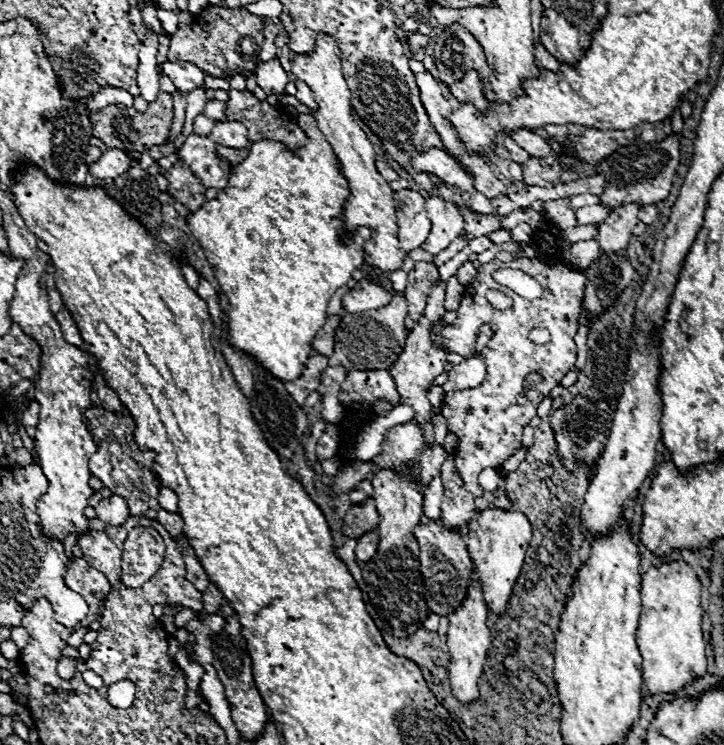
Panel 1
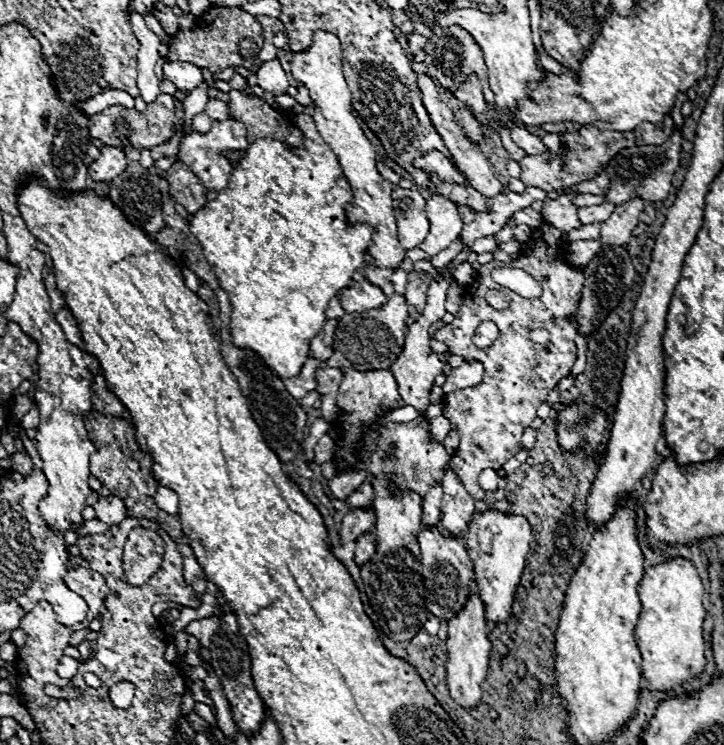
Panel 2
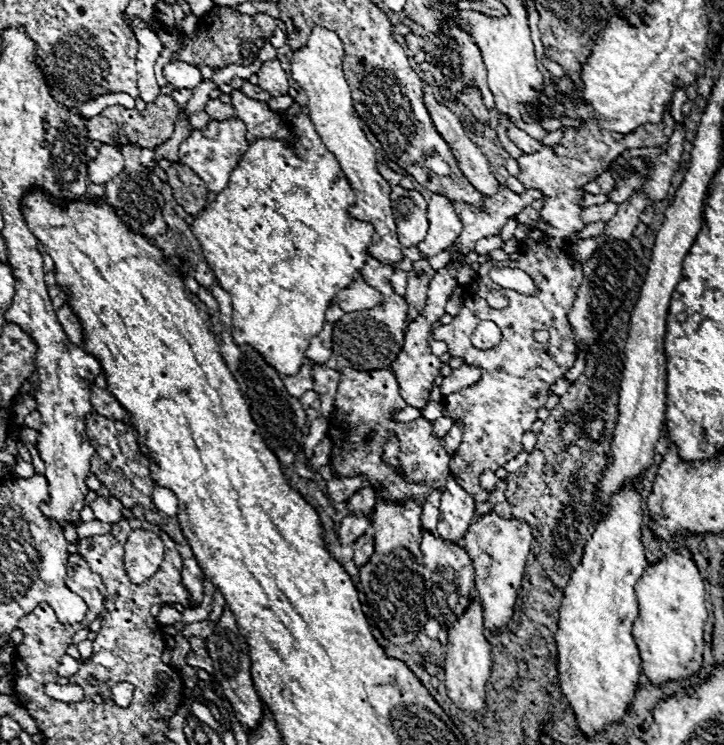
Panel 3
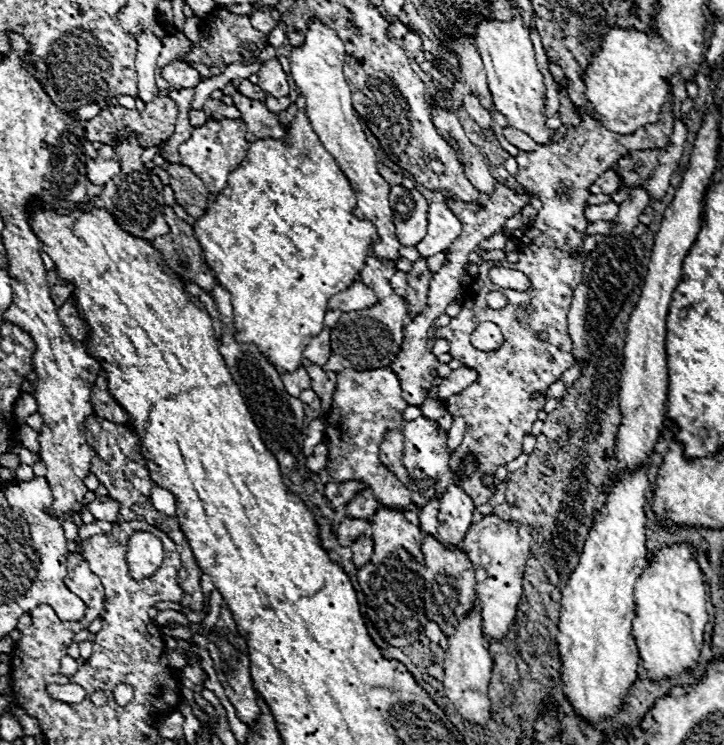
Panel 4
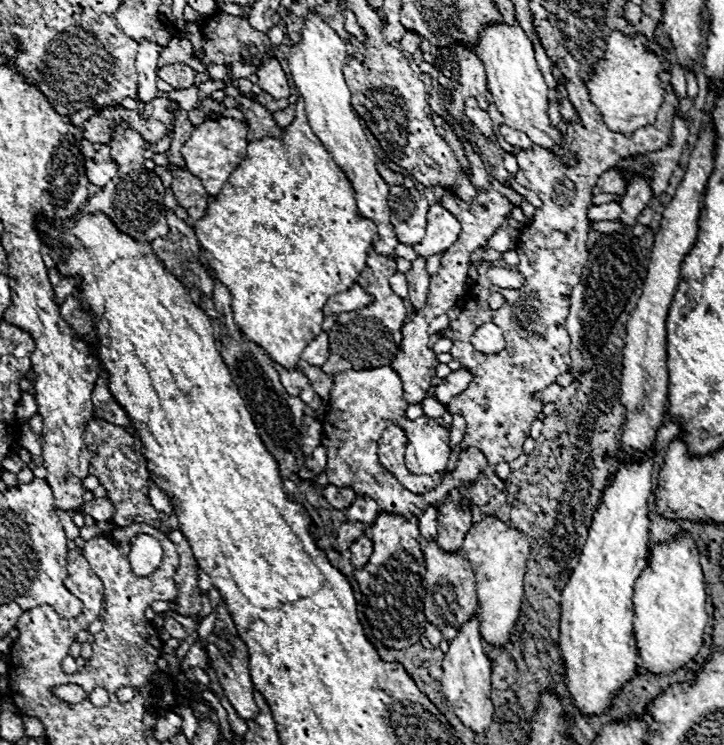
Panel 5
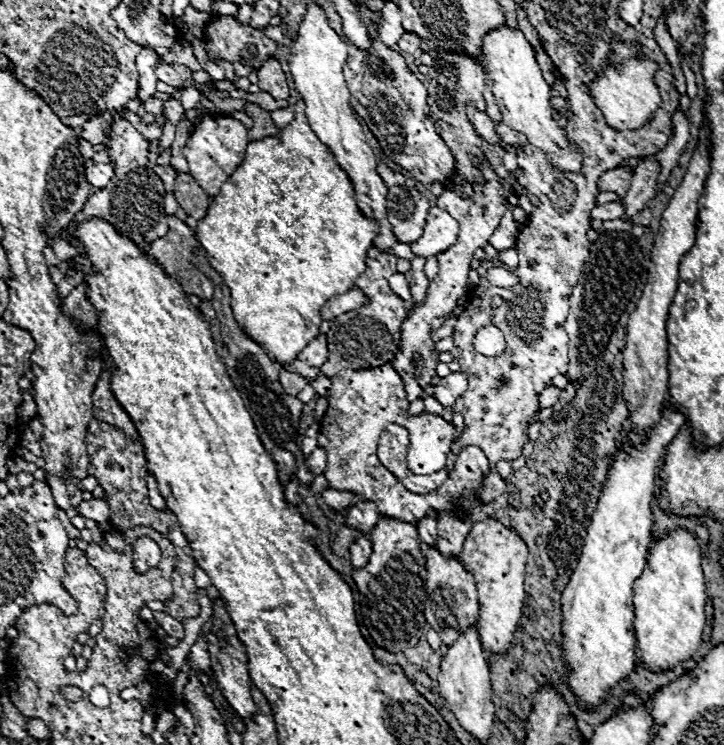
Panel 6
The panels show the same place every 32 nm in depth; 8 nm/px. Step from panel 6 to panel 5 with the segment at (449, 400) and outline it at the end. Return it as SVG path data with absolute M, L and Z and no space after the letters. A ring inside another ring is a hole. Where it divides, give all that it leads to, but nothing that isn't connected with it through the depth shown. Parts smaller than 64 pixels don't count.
M464 368L450 372L446 378L442 378L442 384L436 386L436 398L442 404L448 404L452 400L452 396L458 396L462 390L468 388L472 376L474 374L468 372L468 370L464 370Z

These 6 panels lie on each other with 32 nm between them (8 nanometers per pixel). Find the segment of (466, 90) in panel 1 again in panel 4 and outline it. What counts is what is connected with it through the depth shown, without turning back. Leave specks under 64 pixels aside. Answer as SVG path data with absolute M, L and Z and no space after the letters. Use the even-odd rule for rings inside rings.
M476 94L464 96L462 102L464 102L464 108L466 108L466 112L470 114L470 118L472 118L482 130L488 130L488 128L492 126L492 116L490 116L490 112L480 104L480 100L478 100Z

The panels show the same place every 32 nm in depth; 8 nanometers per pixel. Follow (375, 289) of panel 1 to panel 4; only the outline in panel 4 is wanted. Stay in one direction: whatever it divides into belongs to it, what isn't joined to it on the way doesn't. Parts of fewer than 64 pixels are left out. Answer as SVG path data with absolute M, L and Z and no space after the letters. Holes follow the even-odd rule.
M356 280L350 288L338 292L336 296L332 296L328 300L328 310L338 308L342 312L352 312L352 310L364 310L370 308L378 302L376 292L372 292L370 288L366 288L366 284L362 284L360 280Z

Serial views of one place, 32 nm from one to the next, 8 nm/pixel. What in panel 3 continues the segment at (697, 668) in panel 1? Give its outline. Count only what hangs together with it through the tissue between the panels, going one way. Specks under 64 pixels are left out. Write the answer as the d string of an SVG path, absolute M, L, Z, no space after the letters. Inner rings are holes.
M668 552L666 556L662 556L658 564L645 568L644 576L636 584L636 596L640 604L640 616L636 618L636 624L634 624L634 638L640 648L642 672L648 678L648 682L652 686L664 686L664 684L694 676L704 664L702 632L704 632L704 622L708 618L706 606L704 606L704 582L694 560L686 552Z

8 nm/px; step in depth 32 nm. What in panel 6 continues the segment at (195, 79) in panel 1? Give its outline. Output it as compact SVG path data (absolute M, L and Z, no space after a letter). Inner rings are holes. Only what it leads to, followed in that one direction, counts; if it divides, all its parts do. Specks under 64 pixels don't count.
M156 64L156 76L158 80L174 86L174 88L182 88L184 84L188 84L192 80L192 70L184 64Z

